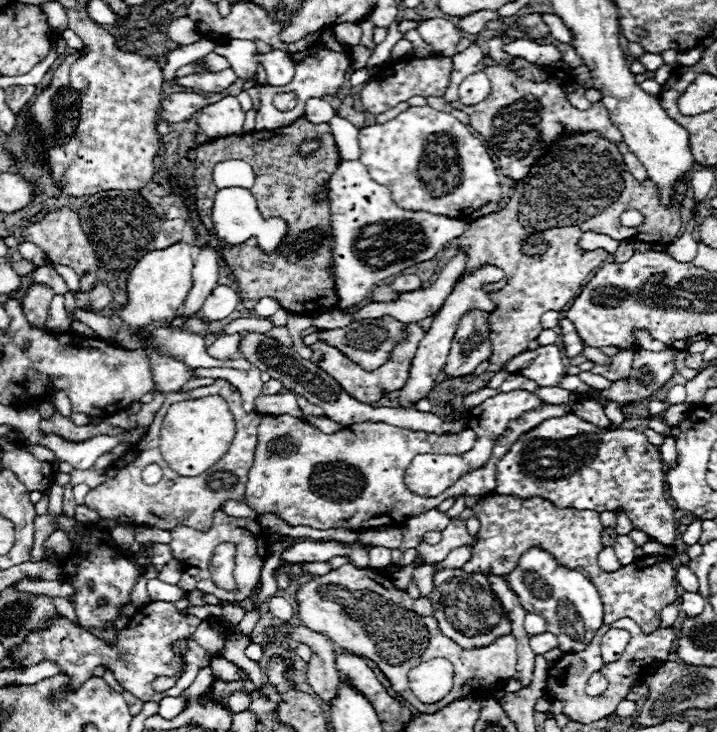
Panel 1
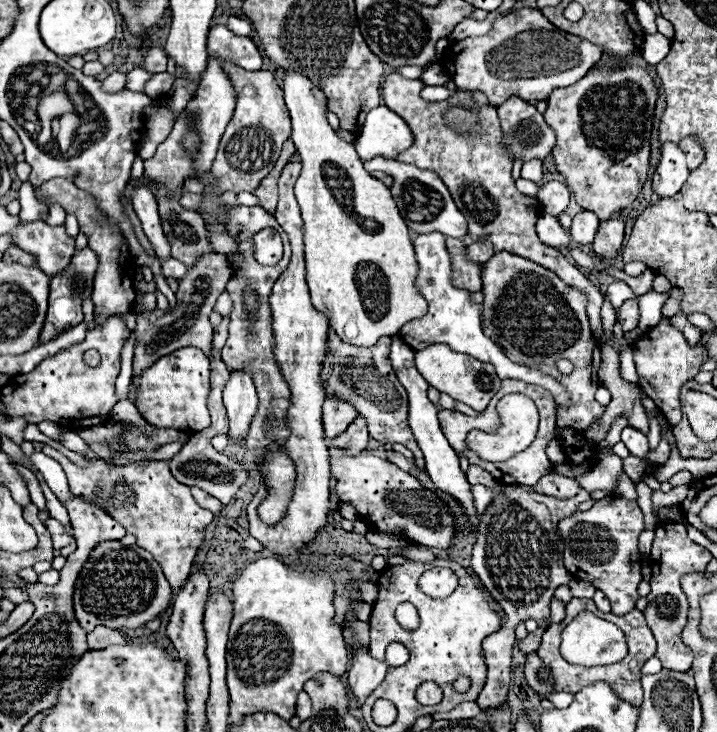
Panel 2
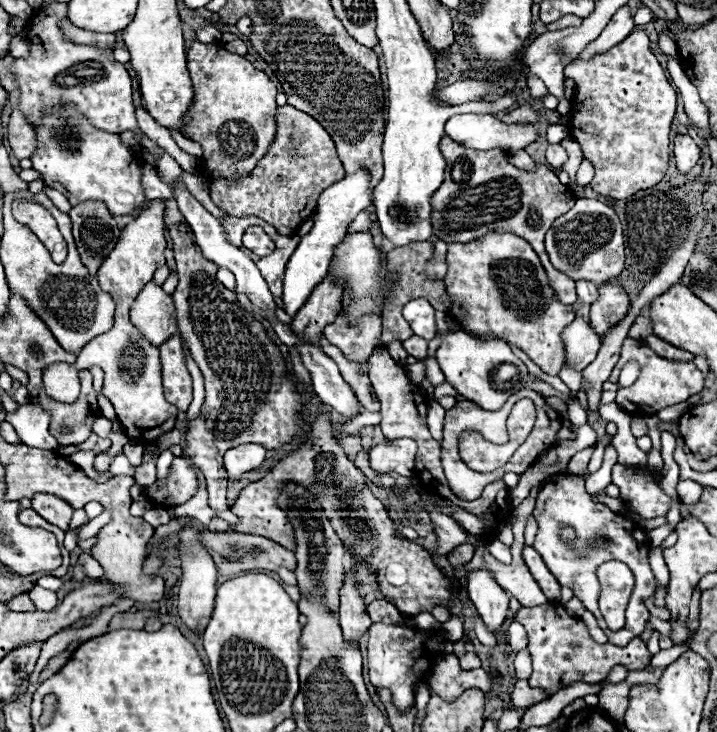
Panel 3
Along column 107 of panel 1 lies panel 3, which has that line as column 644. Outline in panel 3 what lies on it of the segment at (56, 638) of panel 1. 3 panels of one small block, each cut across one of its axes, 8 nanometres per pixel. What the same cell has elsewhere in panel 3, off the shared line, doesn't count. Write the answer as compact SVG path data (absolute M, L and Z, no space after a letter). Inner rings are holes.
M554 602L544 606L534 606L534 608L520 608L514 620L526 628L528 640L530 640L528 652L534 662L530 686L542 688L548 694L556 694L558 690L572 686L574 682L600 684L606 680L614 664L624 664L628 670L646 670L652 658L652 654L646 648L646 642L642 642L640 638L632 638L630 644L624 648L614 646L610 642L606 644L594 642L586 624L574 616L568 616L568 612ZM572 644L578 644L578 648L572 648Z

